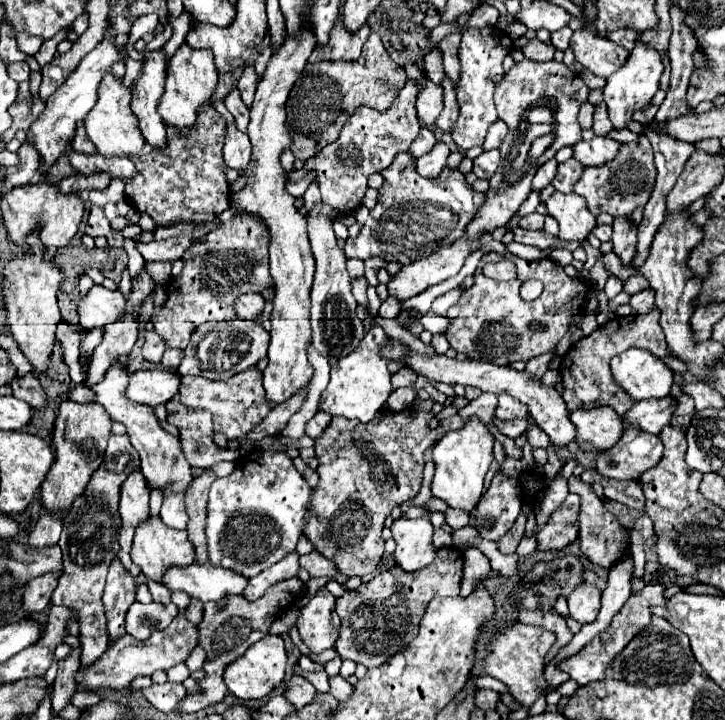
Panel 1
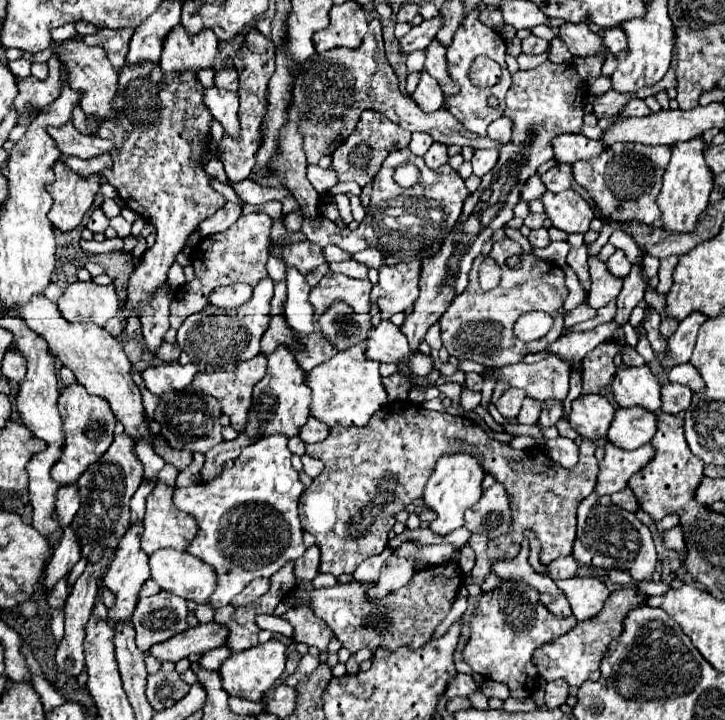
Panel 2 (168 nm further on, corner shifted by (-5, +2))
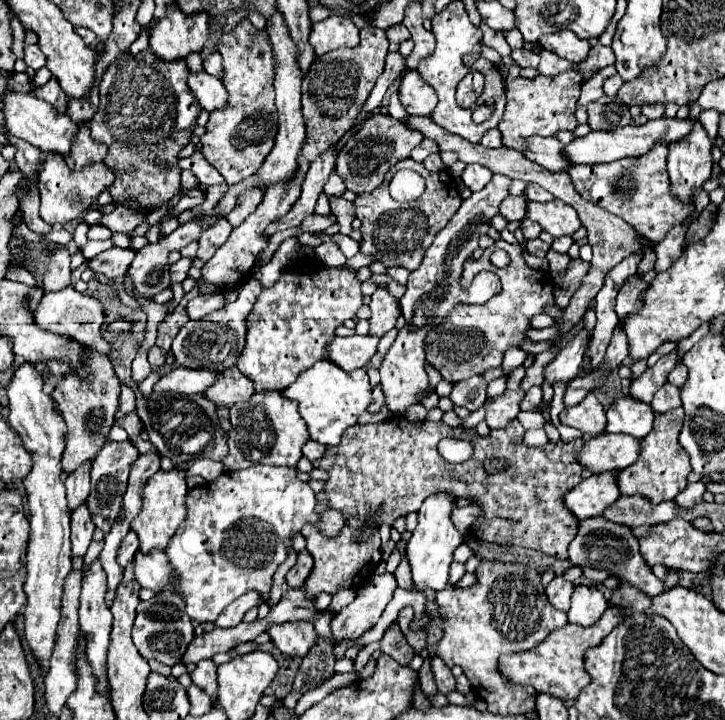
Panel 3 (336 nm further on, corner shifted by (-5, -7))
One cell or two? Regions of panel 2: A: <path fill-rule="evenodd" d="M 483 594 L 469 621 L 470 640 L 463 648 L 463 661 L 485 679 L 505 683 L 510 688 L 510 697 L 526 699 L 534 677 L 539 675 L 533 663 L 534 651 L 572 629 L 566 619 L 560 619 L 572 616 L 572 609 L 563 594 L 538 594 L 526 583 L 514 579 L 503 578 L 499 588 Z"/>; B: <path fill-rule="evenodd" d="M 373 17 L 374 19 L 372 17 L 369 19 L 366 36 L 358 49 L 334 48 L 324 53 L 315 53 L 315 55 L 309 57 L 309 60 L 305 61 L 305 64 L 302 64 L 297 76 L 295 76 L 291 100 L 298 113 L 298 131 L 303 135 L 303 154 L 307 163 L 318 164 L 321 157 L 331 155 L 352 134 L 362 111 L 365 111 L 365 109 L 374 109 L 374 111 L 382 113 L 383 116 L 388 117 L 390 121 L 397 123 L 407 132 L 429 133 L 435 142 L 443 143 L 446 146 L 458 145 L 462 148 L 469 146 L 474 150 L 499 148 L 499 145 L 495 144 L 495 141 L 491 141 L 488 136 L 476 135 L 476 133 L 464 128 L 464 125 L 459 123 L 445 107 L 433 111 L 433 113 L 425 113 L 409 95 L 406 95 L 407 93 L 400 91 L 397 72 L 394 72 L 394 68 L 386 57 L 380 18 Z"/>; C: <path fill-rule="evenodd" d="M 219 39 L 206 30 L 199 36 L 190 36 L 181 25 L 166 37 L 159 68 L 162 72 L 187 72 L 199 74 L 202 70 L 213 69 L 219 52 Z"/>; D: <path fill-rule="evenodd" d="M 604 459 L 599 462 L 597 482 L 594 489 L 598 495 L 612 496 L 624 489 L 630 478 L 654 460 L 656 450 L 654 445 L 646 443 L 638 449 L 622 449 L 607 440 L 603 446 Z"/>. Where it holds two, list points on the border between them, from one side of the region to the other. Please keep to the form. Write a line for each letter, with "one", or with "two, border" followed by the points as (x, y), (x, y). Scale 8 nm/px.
A: two, border (539, 594), (538, 600), (541, 604), (554, 615), (560, 617)
B: one
C: one
D: one

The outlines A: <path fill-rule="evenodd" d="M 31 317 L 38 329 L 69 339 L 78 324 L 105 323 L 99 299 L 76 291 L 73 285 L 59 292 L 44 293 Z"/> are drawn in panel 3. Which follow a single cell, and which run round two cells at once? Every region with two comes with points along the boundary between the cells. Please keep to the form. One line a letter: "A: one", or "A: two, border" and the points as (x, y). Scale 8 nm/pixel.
A: one

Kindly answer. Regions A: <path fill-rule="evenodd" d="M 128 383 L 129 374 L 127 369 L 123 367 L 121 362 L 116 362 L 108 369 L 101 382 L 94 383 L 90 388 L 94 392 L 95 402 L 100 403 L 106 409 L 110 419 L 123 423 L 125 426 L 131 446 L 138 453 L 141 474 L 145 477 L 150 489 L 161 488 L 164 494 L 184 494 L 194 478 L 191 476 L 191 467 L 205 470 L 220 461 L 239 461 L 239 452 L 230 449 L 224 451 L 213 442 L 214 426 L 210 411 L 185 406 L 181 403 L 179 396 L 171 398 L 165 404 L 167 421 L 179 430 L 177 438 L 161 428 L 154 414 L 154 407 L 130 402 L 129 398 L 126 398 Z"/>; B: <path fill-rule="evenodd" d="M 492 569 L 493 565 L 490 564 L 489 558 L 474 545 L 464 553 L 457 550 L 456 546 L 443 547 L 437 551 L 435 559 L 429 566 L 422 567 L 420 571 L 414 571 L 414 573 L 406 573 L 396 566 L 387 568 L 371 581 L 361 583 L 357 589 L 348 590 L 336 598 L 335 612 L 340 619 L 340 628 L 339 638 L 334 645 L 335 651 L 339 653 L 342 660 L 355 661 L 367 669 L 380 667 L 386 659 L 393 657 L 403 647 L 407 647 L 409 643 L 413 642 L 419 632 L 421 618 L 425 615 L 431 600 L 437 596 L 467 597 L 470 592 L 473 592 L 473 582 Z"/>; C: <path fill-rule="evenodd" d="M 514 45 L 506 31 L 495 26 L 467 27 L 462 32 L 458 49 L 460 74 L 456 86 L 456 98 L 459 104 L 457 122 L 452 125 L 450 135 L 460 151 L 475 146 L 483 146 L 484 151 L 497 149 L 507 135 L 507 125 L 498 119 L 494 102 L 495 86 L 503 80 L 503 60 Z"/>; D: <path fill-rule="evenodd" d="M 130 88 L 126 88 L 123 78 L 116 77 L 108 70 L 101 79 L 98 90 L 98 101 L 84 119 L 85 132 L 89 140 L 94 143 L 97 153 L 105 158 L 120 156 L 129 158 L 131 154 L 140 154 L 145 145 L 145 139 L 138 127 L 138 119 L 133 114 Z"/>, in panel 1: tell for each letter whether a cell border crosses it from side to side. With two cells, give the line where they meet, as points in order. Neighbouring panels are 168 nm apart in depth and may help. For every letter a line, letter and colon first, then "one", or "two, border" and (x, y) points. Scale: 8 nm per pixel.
A: two, border (178, 438), (177, 440), (184, 457), (191, 466)
B: two, border (463, 553), (461, 555), (463, 562), (459, 595)
C: two, border (497, 117), (488, 127), (482, 145)
D: one

